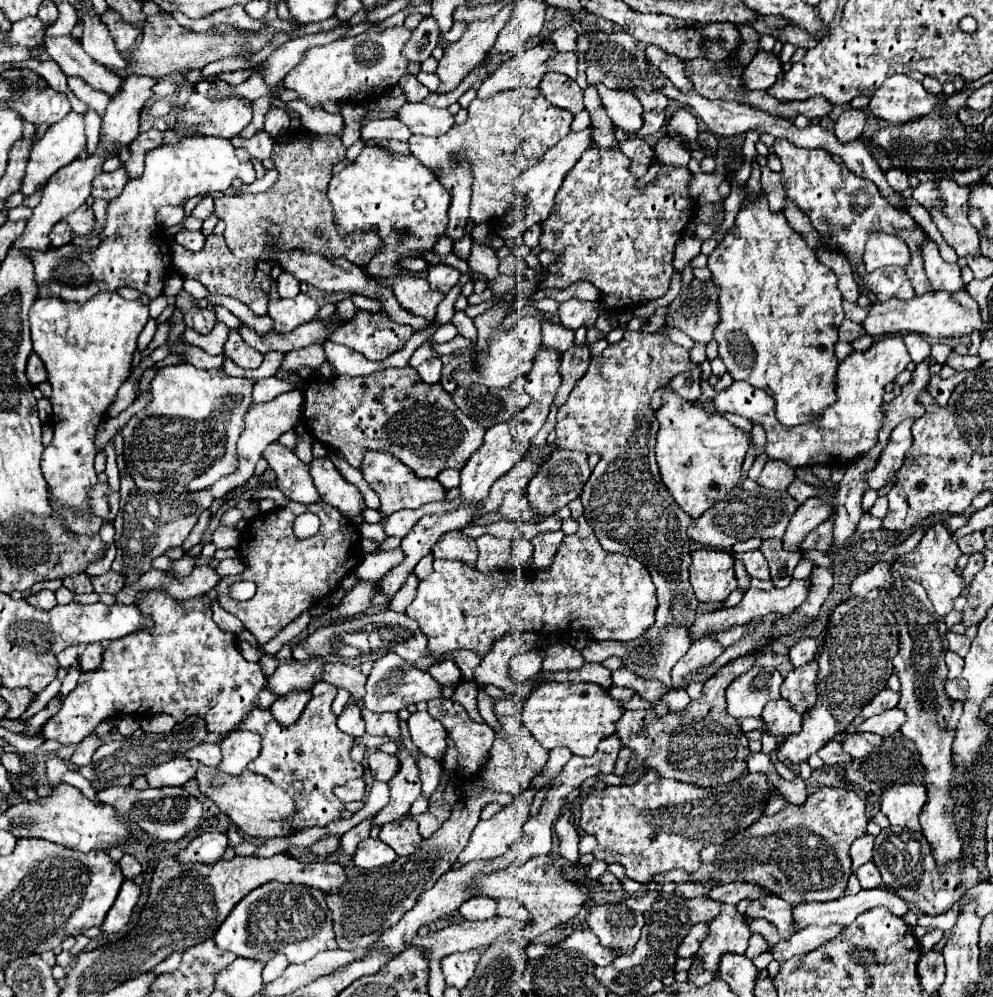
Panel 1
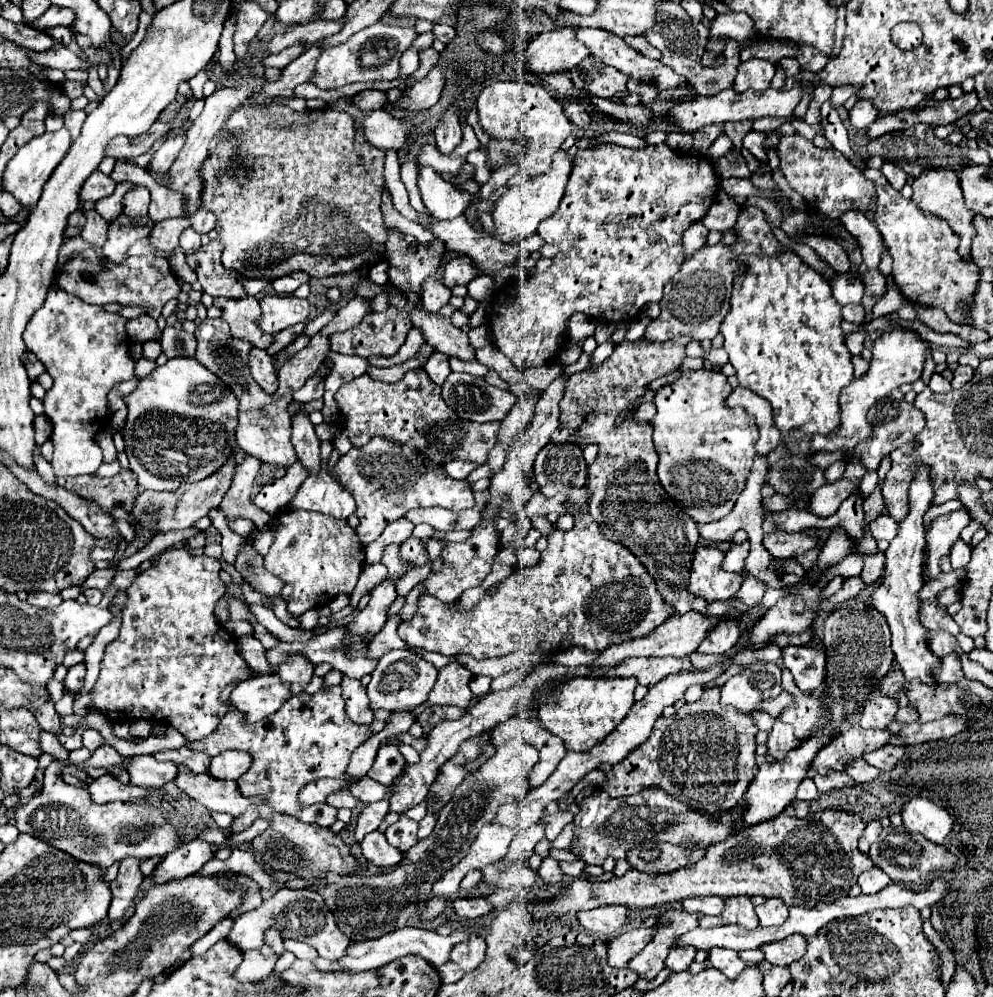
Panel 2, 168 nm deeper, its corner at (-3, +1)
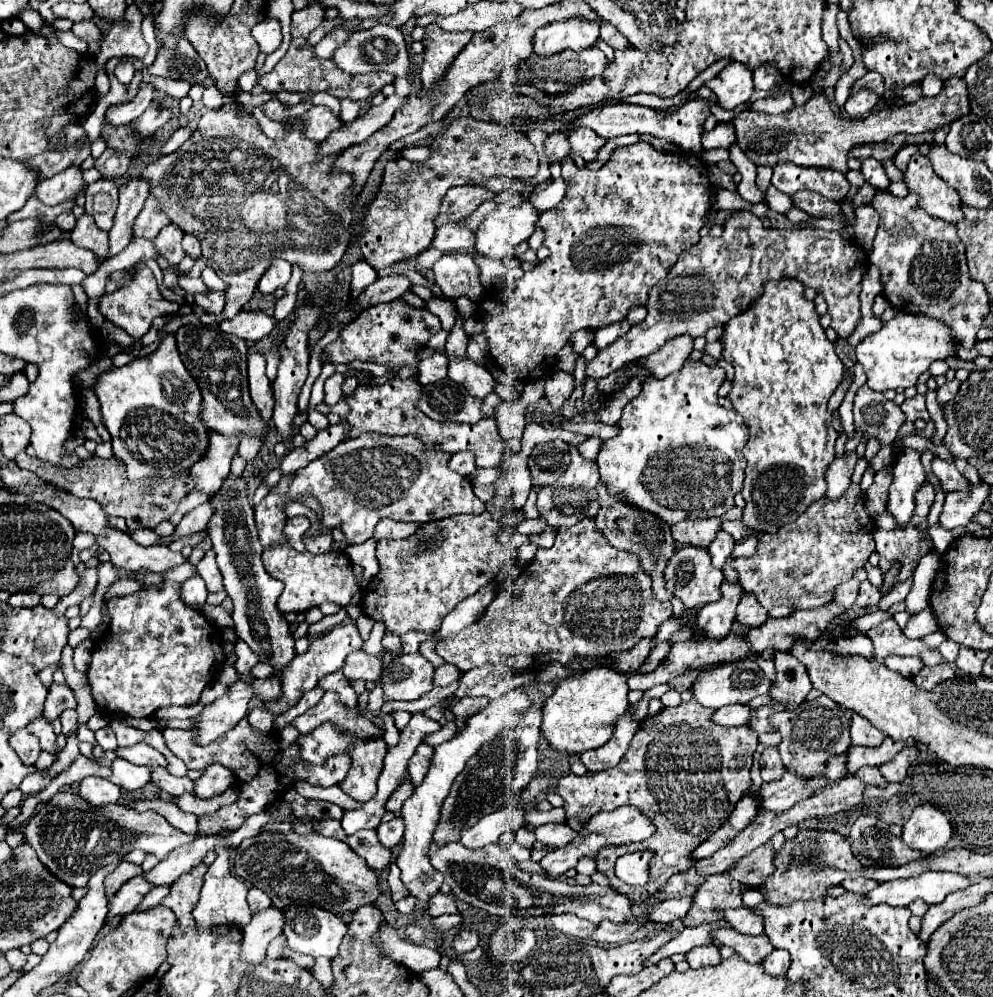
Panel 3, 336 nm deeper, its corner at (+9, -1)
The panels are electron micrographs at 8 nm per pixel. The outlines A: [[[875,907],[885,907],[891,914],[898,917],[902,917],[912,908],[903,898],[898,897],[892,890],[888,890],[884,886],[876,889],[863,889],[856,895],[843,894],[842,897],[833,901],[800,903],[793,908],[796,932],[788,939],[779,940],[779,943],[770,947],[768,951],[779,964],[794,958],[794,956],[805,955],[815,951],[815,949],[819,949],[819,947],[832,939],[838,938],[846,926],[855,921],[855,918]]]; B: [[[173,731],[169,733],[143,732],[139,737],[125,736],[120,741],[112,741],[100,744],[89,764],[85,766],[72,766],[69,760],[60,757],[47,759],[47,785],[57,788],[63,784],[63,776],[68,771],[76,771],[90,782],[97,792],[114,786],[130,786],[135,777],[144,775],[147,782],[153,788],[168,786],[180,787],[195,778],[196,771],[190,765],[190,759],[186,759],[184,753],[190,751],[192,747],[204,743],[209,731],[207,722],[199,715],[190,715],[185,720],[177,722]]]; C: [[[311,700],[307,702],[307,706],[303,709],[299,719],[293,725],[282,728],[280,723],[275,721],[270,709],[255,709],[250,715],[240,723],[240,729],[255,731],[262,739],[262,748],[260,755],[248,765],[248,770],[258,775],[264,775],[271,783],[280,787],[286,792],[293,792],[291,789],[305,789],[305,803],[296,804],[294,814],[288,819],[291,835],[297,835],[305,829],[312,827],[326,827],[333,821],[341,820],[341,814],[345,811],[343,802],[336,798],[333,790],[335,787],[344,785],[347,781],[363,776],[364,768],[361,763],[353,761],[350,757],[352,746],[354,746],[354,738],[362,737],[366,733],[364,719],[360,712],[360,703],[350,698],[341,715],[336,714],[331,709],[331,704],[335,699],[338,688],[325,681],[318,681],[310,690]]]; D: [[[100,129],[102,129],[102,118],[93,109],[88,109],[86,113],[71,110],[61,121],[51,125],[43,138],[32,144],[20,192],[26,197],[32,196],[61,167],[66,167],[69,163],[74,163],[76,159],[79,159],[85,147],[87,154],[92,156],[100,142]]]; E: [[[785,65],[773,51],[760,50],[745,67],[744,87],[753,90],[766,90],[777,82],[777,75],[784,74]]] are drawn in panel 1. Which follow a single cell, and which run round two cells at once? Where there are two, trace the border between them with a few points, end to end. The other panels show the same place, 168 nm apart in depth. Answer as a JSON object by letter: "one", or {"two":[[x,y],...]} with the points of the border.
{"A":{"two":[[845,926],[835,923],[829,925],[811,924],[797,929]]},"B":{"two":[[183,756],[176,755],[161,765],[150,766],[144,774]]},"C":{"two":[[338,717],[336,720],[337,727],[353,738]]},"D":{"two":[[85,113],[84,134],[86,136],[86,146]]},"E":"one"}

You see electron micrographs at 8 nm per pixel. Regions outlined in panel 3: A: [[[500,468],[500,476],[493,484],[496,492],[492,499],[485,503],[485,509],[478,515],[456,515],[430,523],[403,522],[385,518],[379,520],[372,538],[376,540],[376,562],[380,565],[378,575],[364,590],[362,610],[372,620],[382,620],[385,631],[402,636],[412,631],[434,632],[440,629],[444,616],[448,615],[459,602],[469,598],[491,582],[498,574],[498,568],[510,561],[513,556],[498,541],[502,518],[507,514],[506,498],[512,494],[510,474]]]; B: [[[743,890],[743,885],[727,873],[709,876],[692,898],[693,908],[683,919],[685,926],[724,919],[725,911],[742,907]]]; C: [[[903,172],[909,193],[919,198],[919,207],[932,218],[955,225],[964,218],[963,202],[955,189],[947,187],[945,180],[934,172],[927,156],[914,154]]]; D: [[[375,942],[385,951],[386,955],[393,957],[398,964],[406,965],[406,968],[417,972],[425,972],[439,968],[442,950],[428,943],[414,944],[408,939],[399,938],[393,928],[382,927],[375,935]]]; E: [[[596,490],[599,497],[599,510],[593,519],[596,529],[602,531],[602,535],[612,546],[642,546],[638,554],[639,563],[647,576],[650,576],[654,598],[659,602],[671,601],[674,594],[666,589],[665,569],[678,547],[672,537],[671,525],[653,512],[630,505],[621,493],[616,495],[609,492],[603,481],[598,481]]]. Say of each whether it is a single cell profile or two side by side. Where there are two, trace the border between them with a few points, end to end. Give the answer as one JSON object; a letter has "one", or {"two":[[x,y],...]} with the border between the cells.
{"A":{"two":[[423,523],[412,535],[401,539],[384,538],[376,542]]},"B":"one","C":"one","D":"one","E":"one"}

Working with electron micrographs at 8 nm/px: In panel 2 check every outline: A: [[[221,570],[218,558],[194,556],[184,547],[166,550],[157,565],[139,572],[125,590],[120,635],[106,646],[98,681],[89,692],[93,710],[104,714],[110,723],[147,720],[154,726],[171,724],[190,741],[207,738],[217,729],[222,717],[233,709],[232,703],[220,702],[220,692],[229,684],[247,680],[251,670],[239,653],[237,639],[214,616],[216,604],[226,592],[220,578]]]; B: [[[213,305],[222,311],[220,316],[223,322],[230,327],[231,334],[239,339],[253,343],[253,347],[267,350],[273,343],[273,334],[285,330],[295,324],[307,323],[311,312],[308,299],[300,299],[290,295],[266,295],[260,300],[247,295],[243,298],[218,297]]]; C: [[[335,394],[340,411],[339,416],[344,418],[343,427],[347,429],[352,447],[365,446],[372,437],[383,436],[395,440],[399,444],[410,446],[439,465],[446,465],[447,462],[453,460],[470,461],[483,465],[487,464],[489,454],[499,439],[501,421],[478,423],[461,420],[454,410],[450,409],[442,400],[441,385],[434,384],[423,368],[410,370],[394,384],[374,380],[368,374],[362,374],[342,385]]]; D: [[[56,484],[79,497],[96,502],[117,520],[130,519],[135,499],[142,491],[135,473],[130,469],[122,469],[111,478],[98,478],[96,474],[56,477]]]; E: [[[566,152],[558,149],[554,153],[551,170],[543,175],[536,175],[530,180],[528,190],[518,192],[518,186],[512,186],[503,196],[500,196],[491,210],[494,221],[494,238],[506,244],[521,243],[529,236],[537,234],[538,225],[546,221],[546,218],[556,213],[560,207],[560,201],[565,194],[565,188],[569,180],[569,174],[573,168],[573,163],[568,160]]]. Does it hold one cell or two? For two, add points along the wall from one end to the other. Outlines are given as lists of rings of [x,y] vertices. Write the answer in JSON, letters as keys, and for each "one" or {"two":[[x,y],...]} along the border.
{"A":"one","B":{"two":[[258,300],[260,313],[256,318],[256,324],[272,334]]},"C":"one","D":"one","E":"one"}

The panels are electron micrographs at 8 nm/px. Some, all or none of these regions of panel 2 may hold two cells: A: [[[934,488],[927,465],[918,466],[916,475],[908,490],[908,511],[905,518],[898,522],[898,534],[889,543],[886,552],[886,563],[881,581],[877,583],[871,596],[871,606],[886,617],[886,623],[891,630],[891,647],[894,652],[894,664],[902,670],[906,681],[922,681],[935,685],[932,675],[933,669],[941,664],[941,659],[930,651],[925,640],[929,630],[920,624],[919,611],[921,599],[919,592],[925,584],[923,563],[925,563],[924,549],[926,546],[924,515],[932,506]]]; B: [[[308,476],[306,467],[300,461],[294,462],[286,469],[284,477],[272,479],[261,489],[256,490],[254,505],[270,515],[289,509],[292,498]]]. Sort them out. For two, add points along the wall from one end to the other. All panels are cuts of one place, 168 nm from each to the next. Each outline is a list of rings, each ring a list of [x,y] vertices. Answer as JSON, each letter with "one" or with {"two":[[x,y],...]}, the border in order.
{"A":"one","B":"one"}

